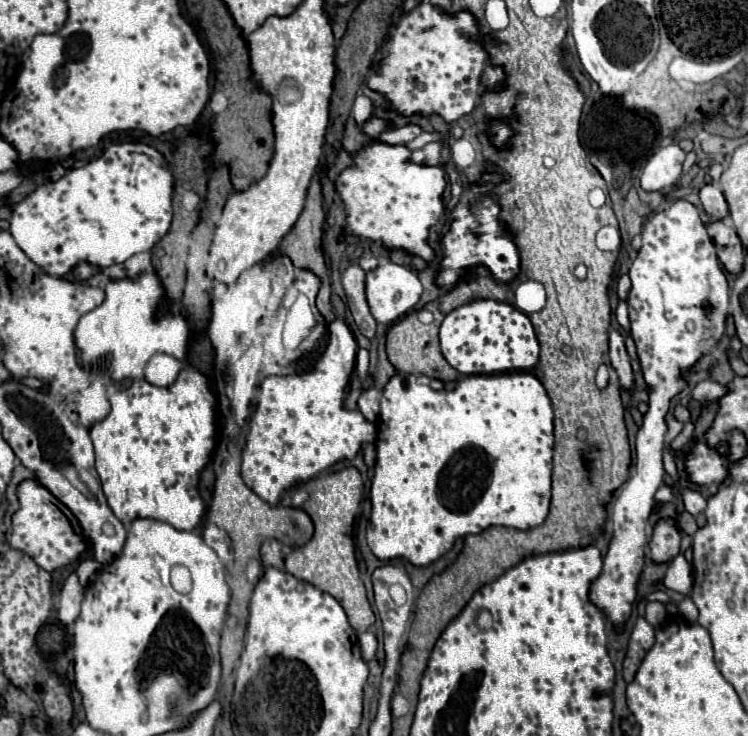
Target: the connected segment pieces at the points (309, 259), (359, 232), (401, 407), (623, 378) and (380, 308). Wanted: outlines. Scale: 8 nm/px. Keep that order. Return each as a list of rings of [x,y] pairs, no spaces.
[[[316,174],[312,178],[312,182],[310,182],[304,210],[302,210],[298,222],[294,224],[294,228],[280,242],[278,254],[288,256],[296,268],[308,268],[310,272],[316,272],[316,276],[320,276],[320,292],[316,294],[316,308],[318,308],[318,312],[322,314],[322,318],[326,322],[328,320],[332,322],[334,320],[334,310],[330,306],[330,278],[328,278],[328,270],[326,270],[326,262],[324,262],[324,254],[322,254],[322,224],[324,224],[322,190],[320,190],[320,174]]]
[[[372,140],[368,146],[352,154],[352,166],[336,178],[336,192],[344,204],[344,230],[340,240],[354,234],[372,242],[382,242],[390,250],[406,250],[424,260],[434,260],[434,250],[428,244],[430,228],[444,212],[446,178],[440,166],[414,164],[412,150],[404,144],[384,144]]]
[[[510,372],[510,374],[474,374],[465,376],[454,390],[432,390],[430,386],[418,384],[412,374],[396,374],[390,378],[382,392],[380,416],[378,416],[378,440],[376,440],[376,468],[372,480],[372,530],[368,534],[370,550],[380,560],[406,558],[416,566],[428,566],[446,550],[452,548],[454,540],[466,534],[478,534],[488,526],[510,526],[518,530],[528,530],[544,522],[550,506],[550,470],[552,470],[552,404],[542,386],[542,382],[528,372]]]
[[[611,330],[608,337],[608,355],[614,370],[618,372],[622,388],[630,390],[634,386],[634,374],[630,366],[630,356],[626,352],[625,339],[617,330]]]
[[[384,262],[366,274],[366,298],[372,316],[380,324],[392,324],[410,312],[422,296],[422,284],[406,266]]]

